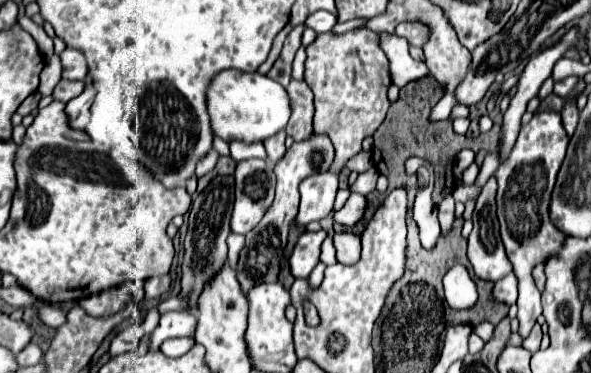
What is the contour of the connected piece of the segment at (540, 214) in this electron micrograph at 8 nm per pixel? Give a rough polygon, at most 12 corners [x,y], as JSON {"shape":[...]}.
{"shape":[[560,113],[534,115],[496,171],[518,333],[542,315],[532,269],[568,239],[550,219]]}

